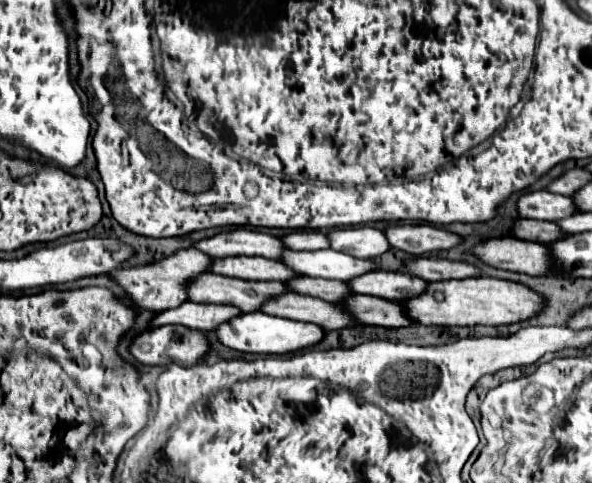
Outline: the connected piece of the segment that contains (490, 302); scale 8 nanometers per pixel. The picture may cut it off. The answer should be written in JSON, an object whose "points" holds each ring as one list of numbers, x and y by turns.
{"points":[[467,278,467,280,449,280,449,282,431,282,427,292,423,292,417,298,411,300,403,300,399,304,403,304,409,312,409,316,417,322,417,324,435,324,435,326,509,326,521,320,529,320,533,318,533,314,541,312,541,306,545,298,535,292,529,290,525,284,517,284,517,282,509,282,509,280,499,280,499,278]]}

